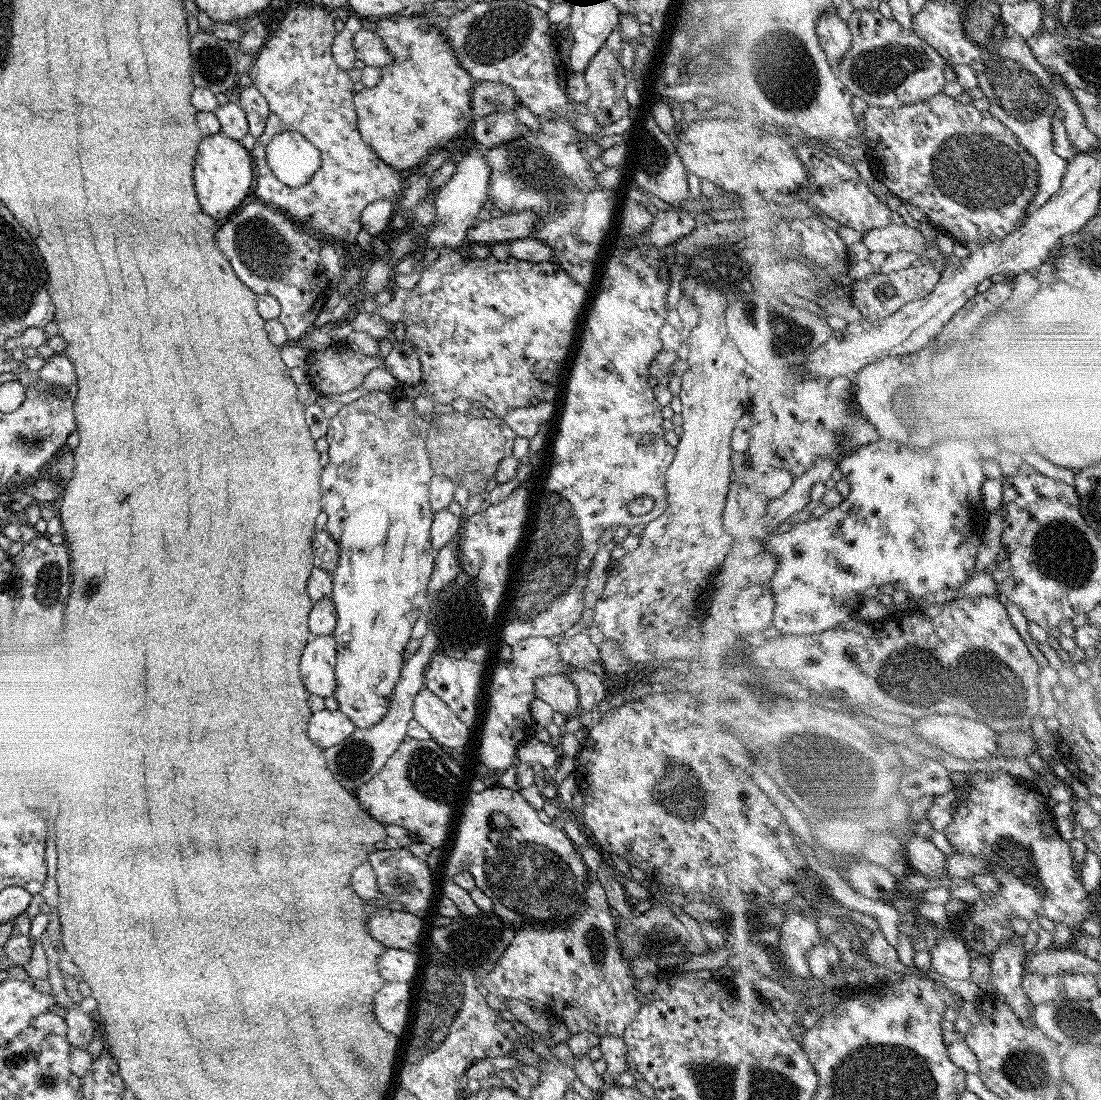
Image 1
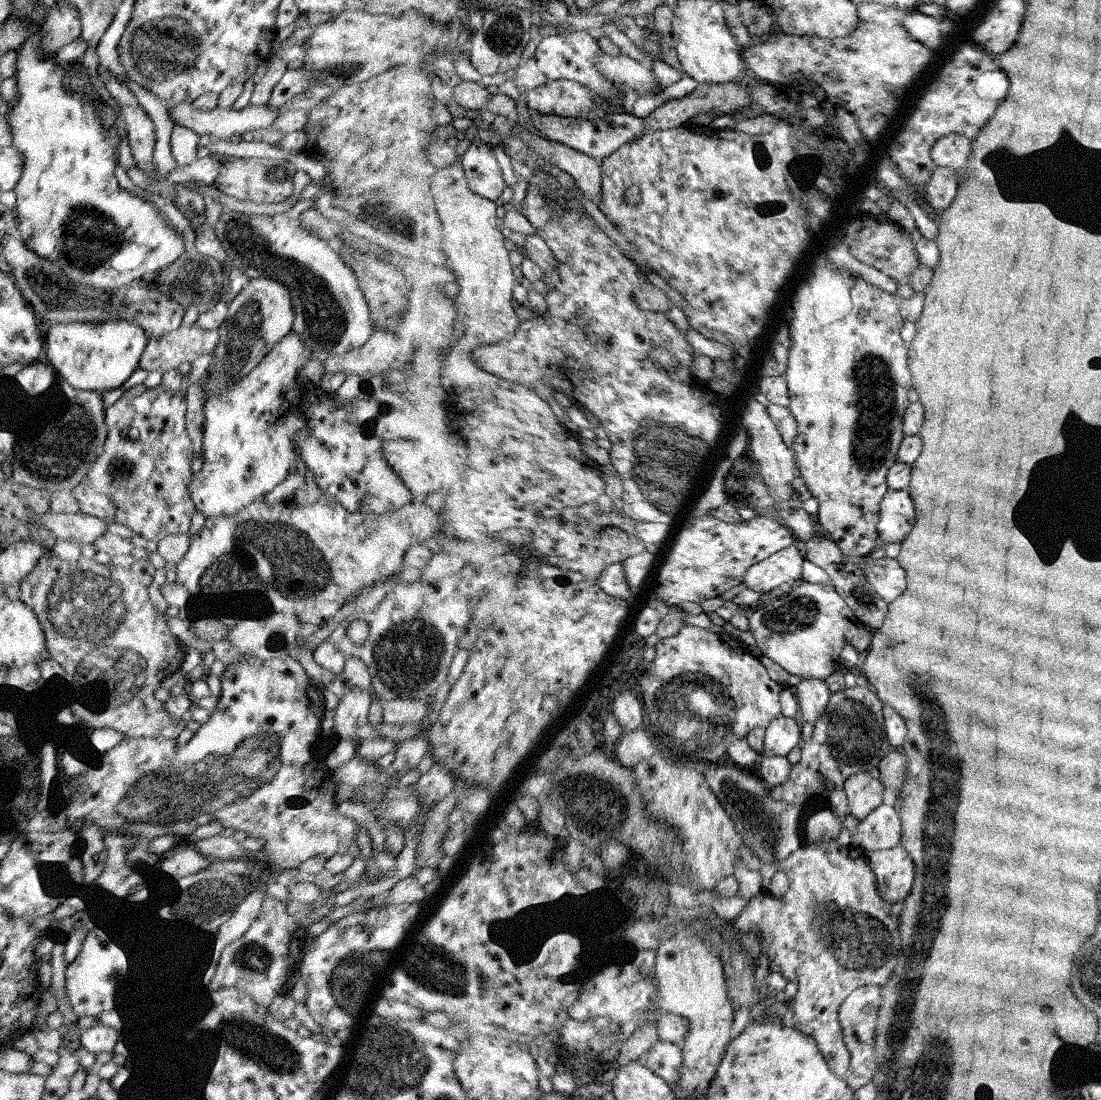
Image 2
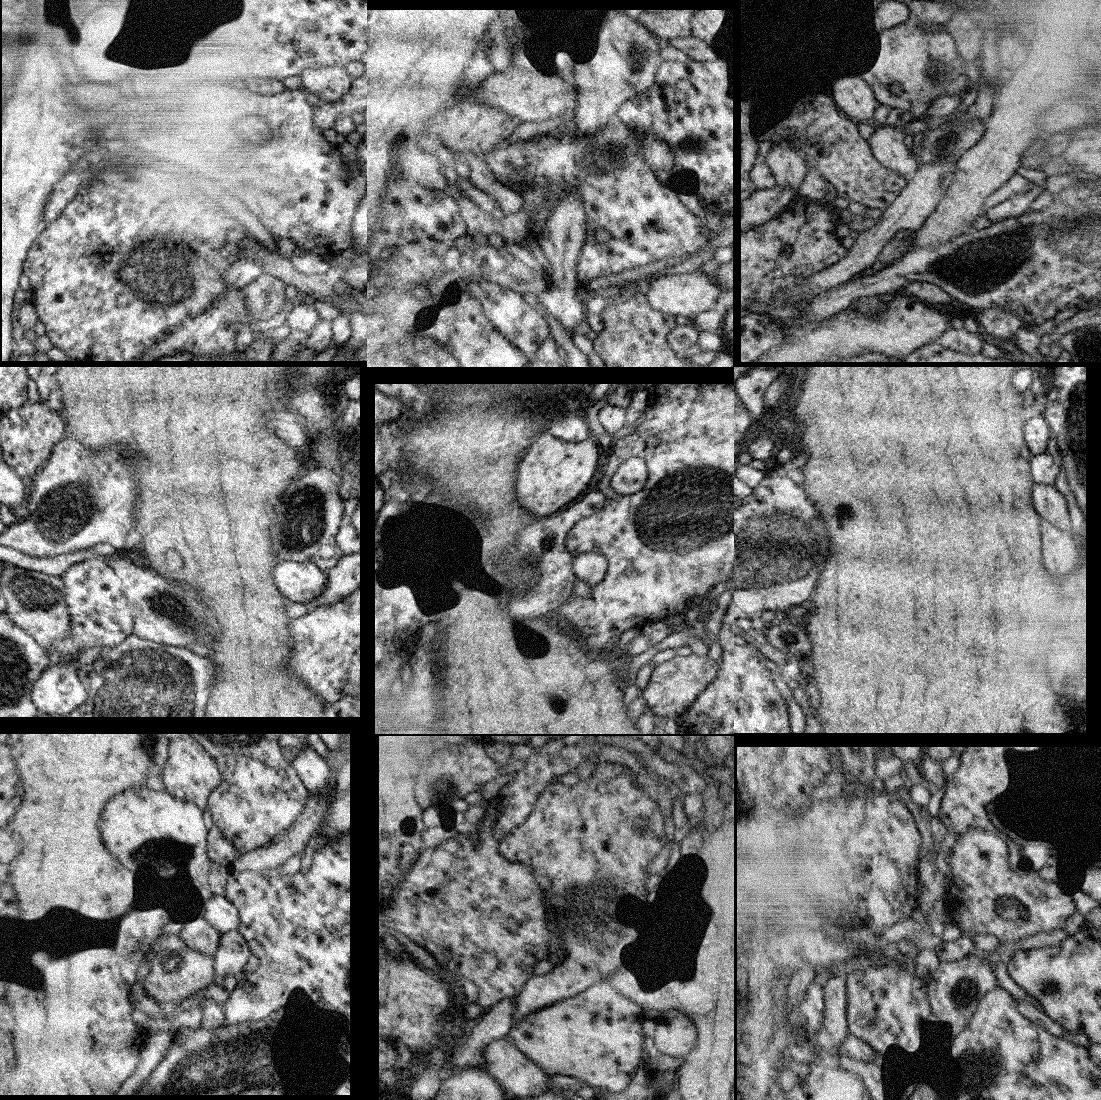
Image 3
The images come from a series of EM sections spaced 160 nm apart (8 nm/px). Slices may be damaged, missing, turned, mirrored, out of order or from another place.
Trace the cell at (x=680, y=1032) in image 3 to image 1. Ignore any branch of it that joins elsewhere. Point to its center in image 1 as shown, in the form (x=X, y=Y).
(x=558, y=693)

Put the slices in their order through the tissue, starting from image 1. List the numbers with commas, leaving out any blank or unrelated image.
1, 2, 3

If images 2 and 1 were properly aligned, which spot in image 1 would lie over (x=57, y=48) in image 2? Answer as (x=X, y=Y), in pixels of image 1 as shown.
(x=1089, y=169)

